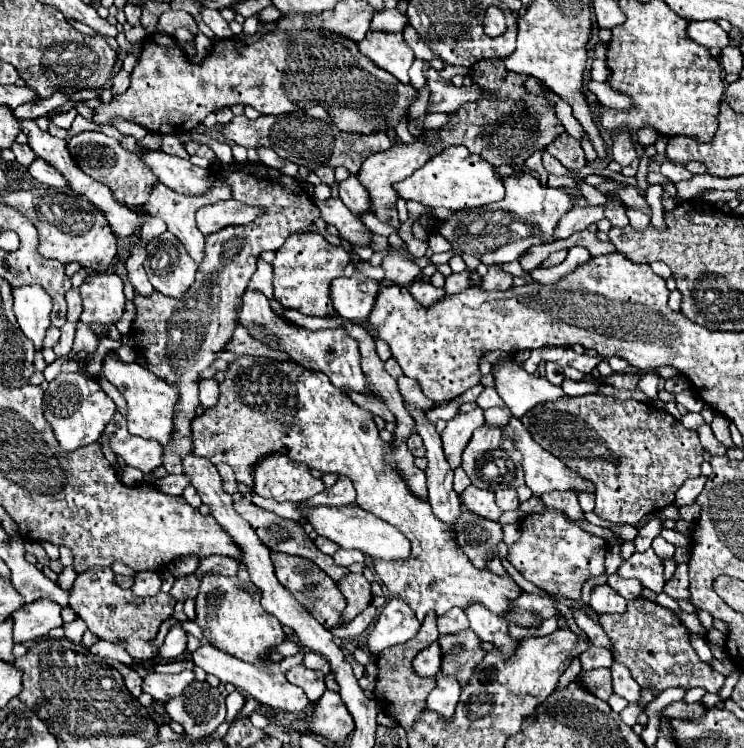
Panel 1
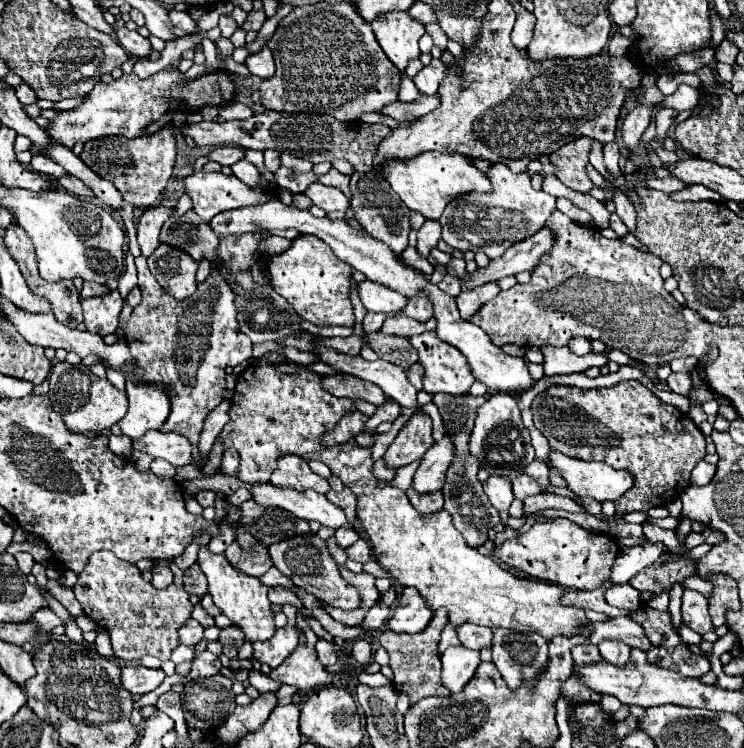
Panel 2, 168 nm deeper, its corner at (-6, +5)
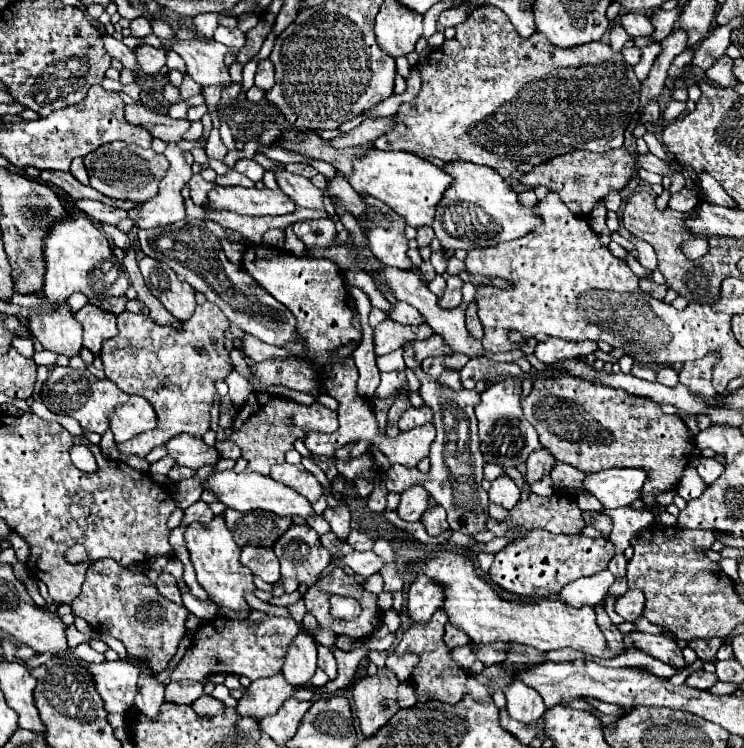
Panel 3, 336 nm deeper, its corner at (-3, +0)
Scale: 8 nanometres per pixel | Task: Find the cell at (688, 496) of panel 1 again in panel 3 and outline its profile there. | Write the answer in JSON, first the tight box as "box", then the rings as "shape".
{"box":[697,458,723,484],"shape":[[[703,458],[701,464],[697,466],[697,472],[699,472],[699,476],[703,478],[705,484],[713,484],[721,476],[723,466],[719,462],[715,462],[713,458]]]}

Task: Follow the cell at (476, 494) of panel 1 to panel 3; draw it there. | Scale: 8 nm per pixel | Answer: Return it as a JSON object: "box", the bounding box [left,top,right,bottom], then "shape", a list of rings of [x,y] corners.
{"box":[489,476,521,510],"shape":[[[501,476],[501,478],[493,480],[491,488],[489,488],[489,500],[507,510],[511,510],[519,502],[519,494],[521,494],[521,490],[515,486],[515,482],[509,476]]]}

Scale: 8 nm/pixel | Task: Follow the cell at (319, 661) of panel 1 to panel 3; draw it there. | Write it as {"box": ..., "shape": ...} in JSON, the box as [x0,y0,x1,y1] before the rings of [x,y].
{"box":[317,642,337,680],"shape":[[[317,642],[317,652],[319,652],[319,662],[317,662],[317,666],[329,676],[329,680],[333,680],[333,678],[337,676],[337,664],[335,664],[333,652],[331,652],[329,648],[325,648],[325,646],[321,646],[319,642]]]}

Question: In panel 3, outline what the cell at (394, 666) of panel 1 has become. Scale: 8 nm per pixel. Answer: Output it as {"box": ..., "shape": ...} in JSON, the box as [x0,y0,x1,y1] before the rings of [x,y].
{"box":[393,610,467,704],"shape":[[[437,610],[431,616],[429,624],[417,624],[417,626],[411,626],[409,630],[405,630],[399,644],[393,650],[395,656],[405,656],[405,654],[419,656],[419,662],[413,668],[413,674],[409,678],[411,686],[415,688],[415,694],[417,694],[419,702],[441,700],[441,702],[447,702],[447,704],[457,704],[461,700],[461,696],[465,694],[467,674],[461,672],[461,668],[453,668],[453,660],[449,660],[449,648],[443,642],[445,624],[447,624],[445,612]]]}

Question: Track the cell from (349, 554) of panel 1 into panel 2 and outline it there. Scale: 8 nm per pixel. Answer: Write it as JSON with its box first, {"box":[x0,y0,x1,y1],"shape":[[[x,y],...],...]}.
{"box":[348,539,372,563],"shape":[[[360,539],[360,541],[354,543],[352,547],[348,547],[348,557],[350,557],[352,561],[358,561],[358,563],[370,561],[370,559],[372,559],[372,549],[370,549],[368,541]]]}

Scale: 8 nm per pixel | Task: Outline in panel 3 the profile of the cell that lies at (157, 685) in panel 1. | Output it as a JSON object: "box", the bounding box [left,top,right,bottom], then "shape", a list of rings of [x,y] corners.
{"box":[89,662,139,712],"shape":[[[101,662],[89,664],[97,692],[105,700],[107,712],[125,712],[133,706],[139,688],[139,668],[129,662]]]}

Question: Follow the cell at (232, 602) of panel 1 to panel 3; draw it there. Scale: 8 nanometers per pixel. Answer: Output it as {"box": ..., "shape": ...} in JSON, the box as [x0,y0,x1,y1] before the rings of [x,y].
{"box":[185,516,255,612],"shape":[[[215,516],[209,524],[199,524],[193,522],[185,530],[185,542],[191,552],[191,562],[197,574],[197,582],[205,588],[209,594],[211,602],[217,606],[225,606],[231,610],[243,610],[251,612],[253,608],[247,604],[245,594],[255,594],[255,584],[253,584],[253,574],[249,568],[241,566],[239,562],[239,546],[235,544],[231,532],[227,530],[223,516]]]}

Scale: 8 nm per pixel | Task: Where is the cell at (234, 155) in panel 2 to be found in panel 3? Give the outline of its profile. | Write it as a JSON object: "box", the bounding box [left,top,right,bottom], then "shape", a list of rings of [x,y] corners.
{"box":[233,158,265,182],"shape":[[[241,158],[241,160],[237,160],[233,168],[235,168],[237,172],[245,174],[247,178],[251,178],[253,182],[261,180],[261,178],[263,178],[263,172],[265,172],[265,168],[263,168],[261,164],[257,164],[255,160],[249,160],[249,158]]]}

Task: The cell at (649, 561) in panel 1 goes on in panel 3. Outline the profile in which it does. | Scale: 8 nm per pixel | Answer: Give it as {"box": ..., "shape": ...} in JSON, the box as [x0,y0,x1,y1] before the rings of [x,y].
{"box":[559,570,615,608],"shape":[[[601,570],[593,576],[585,576],[579,578],[571,584],[567,584],[559,598],[565,600],[567,604],[579,608],[579,606],[595,606],[597,602],[601,602],[607,594],[607,588],[615,582],[615,576],[609,570]]]}

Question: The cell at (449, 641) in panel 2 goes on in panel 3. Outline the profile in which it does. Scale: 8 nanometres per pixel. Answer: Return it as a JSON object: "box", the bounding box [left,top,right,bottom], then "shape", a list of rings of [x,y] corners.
{"box":[443,624,469,648],"shape":[[[451,624],[445,626],[445,636],[443,636],[445,644],[449,648],[457,648],[457,646],[465,646],[469,644],[469,636],[465,636],[463,632],[457,632],[457,628],[451,628]]]}

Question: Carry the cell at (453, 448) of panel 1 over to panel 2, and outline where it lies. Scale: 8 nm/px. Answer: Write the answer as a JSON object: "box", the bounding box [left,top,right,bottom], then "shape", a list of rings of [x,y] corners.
{"box":[412,435,452,495],"shape":[[[444,435],[442,441],[434,443],[426,451],[422,463],[418,465],[412,481],[414,491],[420,495],[440,491],[444,485],[444,477],[446,477],[446,469],[450,467],[450,461],[452,461],[452,437]]]}

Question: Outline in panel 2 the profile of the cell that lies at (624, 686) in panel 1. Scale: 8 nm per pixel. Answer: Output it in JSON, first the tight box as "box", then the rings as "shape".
{"box":[598,639,632,667],"shape":[[[604,639],[604,643],[598,643],[598,649],[600,649],[602,659],[606,659],[618,667],[624,667],[628,663],[628,657],[632,651],[632,647],[628,647],[626,643],[620,643],[616,639]]]}

